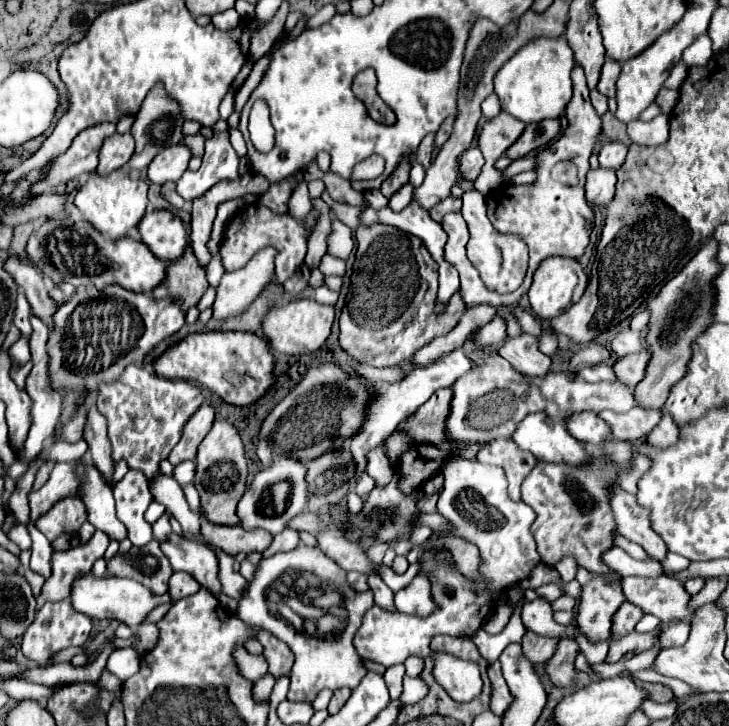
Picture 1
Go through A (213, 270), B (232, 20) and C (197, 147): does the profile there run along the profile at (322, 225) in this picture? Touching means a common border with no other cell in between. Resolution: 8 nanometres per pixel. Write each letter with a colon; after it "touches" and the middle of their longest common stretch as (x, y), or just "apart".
A: apart
B: apart
C: apart

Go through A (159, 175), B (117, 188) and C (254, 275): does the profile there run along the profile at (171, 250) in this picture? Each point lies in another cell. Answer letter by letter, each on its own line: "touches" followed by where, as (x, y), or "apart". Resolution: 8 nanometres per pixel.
A: apart
B: touches (142, 219)
C: apart

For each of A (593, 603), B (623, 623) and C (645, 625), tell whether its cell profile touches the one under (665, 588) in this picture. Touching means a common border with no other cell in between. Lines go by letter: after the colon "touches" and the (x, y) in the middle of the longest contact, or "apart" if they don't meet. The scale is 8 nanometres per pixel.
A: touches (622, 589)
B: touches (636, 605)
C: touches (654, 616)

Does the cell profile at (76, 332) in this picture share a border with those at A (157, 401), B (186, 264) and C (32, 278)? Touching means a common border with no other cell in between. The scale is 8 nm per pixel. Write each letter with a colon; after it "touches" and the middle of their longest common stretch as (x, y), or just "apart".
A: touches (120, 376)
B: touches (166, 298)
C: touches (53, 314)

